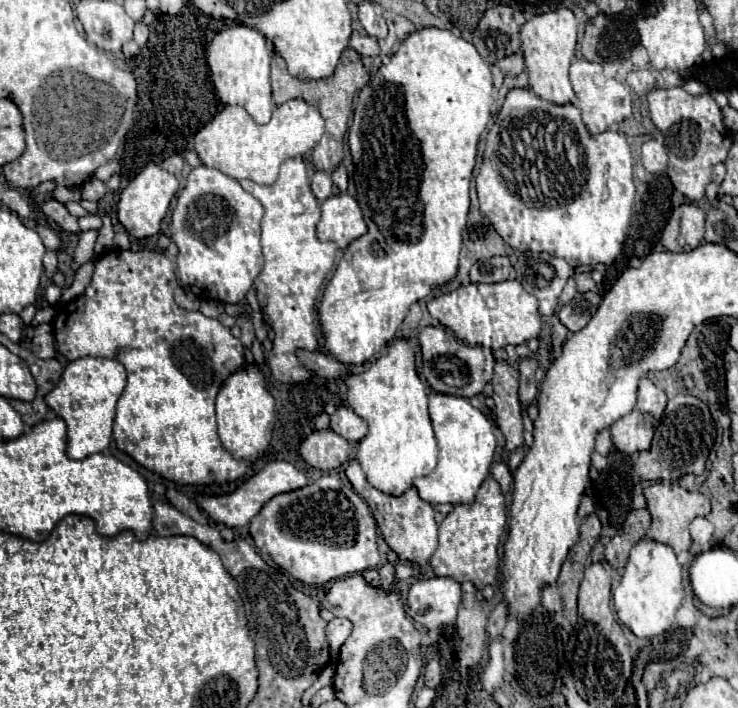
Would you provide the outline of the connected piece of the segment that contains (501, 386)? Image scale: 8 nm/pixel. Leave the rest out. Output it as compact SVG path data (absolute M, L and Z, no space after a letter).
M496 362L494 366L494 404L496 404L496 424L506 438L506 452L514 452L524 446L522 440L522 414L520 414L520 398L518 398L518 370L506 362Z

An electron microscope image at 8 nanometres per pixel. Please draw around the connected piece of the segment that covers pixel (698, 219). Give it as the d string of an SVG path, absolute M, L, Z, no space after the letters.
M694 204L678 206L664 232L662 244L668 252L690 252L704 242L704 210Z

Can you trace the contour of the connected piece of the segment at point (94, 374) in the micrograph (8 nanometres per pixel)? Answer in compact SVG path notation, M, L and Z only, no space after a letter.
M78 358L70 362L60 378L60 384L46 396L46 404L64 418L68 426L68 458L82 460L90 454L104 452L112 440L112 424L116 402L126 386L126 370L112 358Z

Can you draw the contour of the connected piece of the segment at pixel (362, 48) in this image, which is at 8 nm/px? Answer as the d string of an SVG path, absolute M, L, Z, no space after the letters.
M358 32L352 34L350 48L354 48L360 56L372 56L372 58L376 58L380 54L378 40L376 38L370 38L370 36L360 36Z

